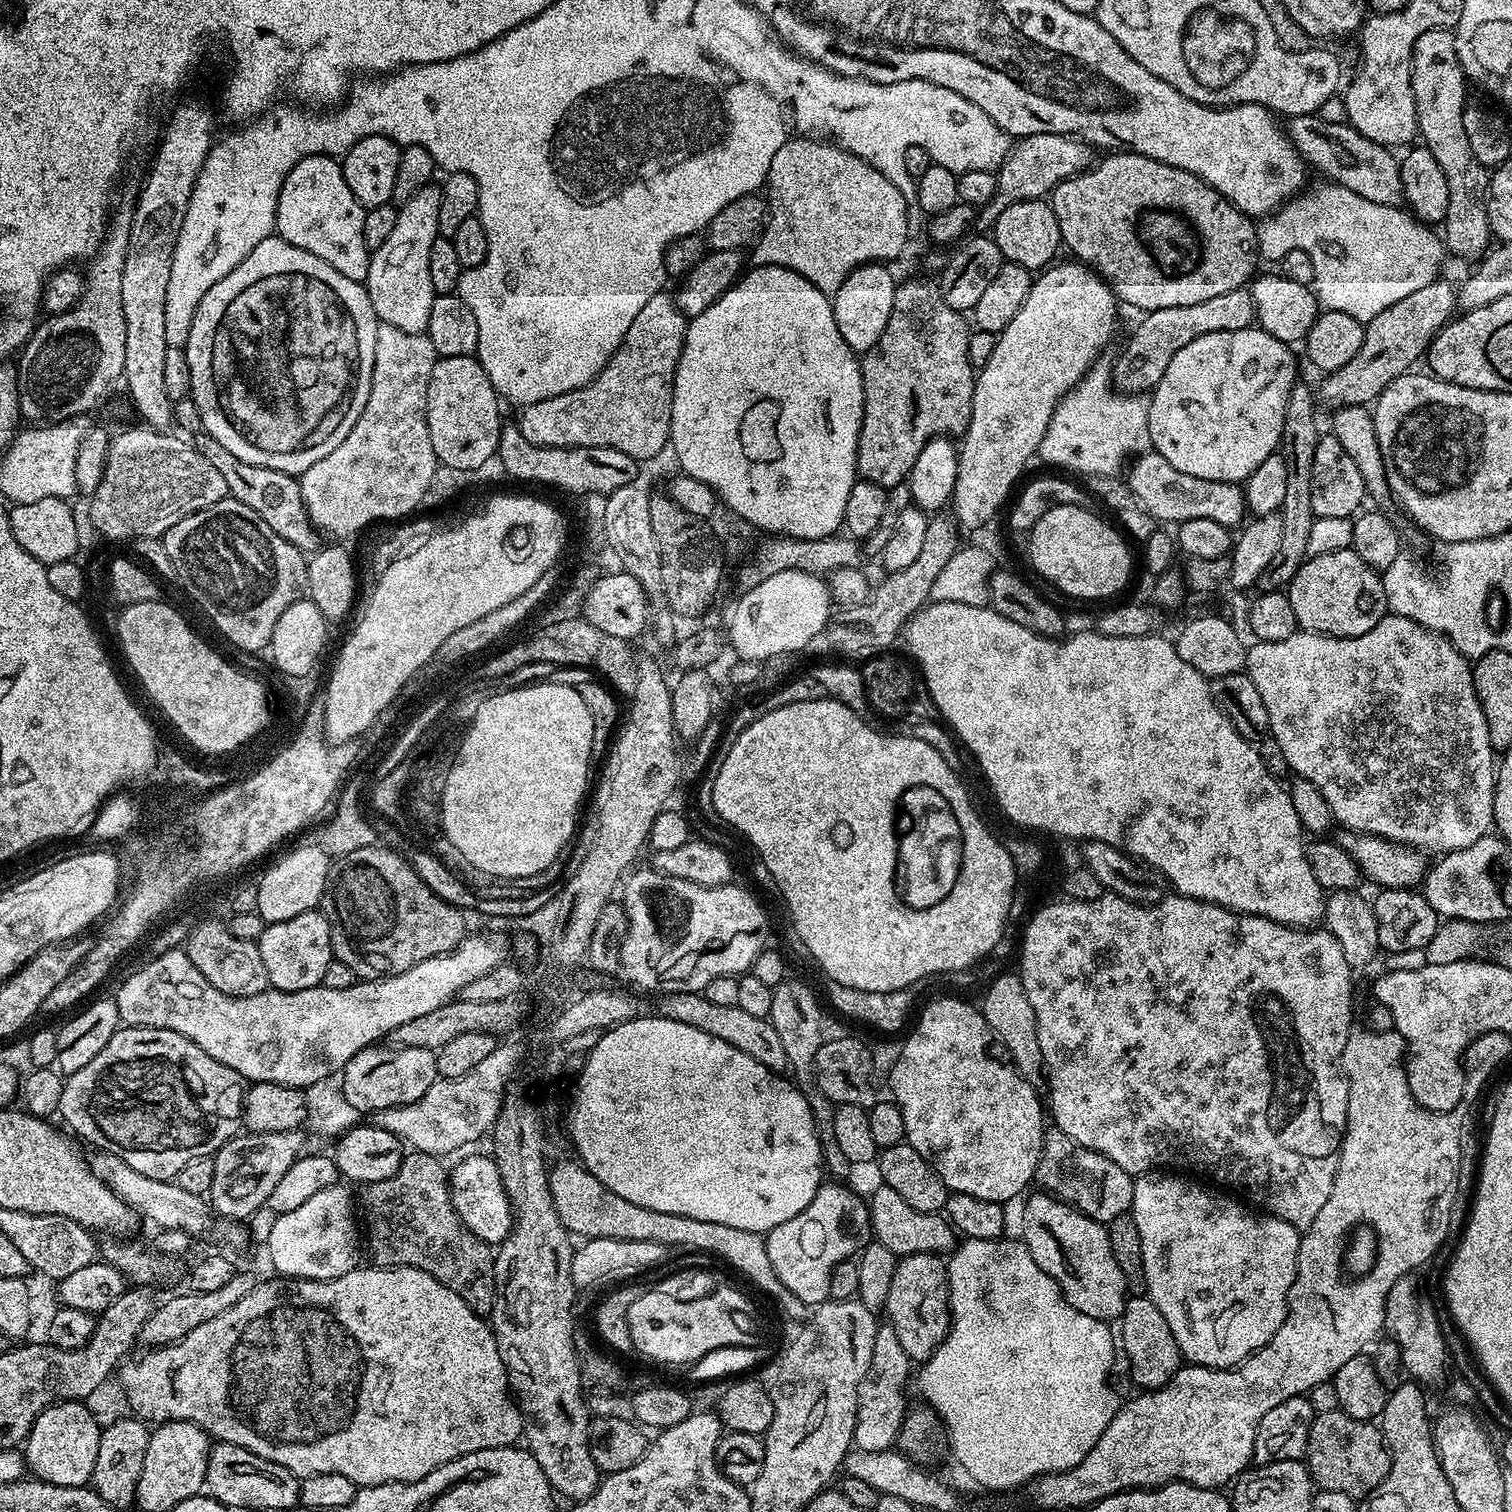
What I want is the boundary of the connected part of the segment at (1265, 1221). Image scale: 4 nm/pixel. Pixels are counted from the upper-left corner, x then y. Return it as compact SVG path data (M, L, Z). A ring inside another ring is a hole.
M1140 1174L1134 1180L1130 1214L1134 1222L1138 1222L1138 1234L1142 1238L1148 1283L1146 1296L1162 1310L1162 1318L1166 1318L1178 1342L1181 1357L1189 1365L1235 1368L1259 1348L1265 1348L1286 1318L1290 1286L1296 1277L1301 1233L1285 1220L1247 1212L1239 1199L1228 1194L1215 1196L1183 1178L1188 1179L1180 1174Z

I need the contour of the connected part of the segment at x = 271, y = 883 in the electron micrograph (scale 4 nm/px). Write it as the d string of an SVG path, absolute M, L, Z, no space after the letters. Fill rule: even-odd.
M304 844L286 853L277 864L265 870L264 877L259 877L256 911L264 919L265 925L286 922L286 918L295 918L297 914L313 911L324 899L329 875L329 853L320 844Z

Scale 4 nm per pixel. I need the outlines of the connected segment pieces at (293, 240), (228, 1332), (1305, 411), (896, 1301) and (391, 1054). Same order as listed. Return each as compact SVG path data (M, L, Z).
M307 156L286 174L276 203L276 232L283 240L322 258L338 274L364 284L368 278L370 250L364 244L365 209L346 186L339 159Z
M357 1266L351 1272L342 1274L333 1280L301 1280L299 1278L275 1278L276 1280L268 1280L257 1283L254 1290L250 1290L250 1294L246 1294L246 1298L242 1298L242 1302L238 1302L234 1306L230 1306L230 1310L226 1310L222 1314L218 1314L218 1318L210 1318L210 1322L202 1322L202 1326L198 1326L198 1330L190 1330L190 1334L182 1337L177 1344L166 1344L163 1348L154 1348L145 1351L145 1356L141 1360L136 1360L133 1364L125 1363L118 1372L118 1383L125 1390L125 1396L128 1399L127 1407L136 1412L135 1415L145 1422L167 1422L169 1420L189 1420L192 1424L197 1424L199 1428L204 1429L211 1437L225 1444L233 1444L234 1446L242 1446L246 1450L250 1450L254 1454L258 1454L262 1458L266 1458L270 1462L278 1462L278 1466L286 1466L286 1470L290 1470L298 1478L305 1476L313 1476L314 1474L342 1474L342 1478L350 1478L350 1482L354 1482L357 1486L371 1486L373 1484L407 1484L414 1480L421 1480L426 1474L430 1474L430 1470L434 1470L438 1466L442 1466L446 1462L450 1462L459 1456L466 1454L474 1454L478 1450L486 1450L487 1448L507 1448L515 1445L522 1436L522 1417L520 1409L514 1399L513 1393L510 1391L508 1382L508 1371L504 1369L504 1363L500 1357L500 1351L496 1345L496 1337L492 1335L492 1329L487 1323L484 1324L481 1317L475 1312L469 1304L464 1301L462 1296L454 1294L454 1290L450 1290L446 1286L442 1286L442 1282L438 1282L438 1278L434 1278L430 1274L426 1274L420 1268L378 1268L375 1266Z
M1297 382L1292 387L1292 392L1288 395L1286 402L1282 440L1282 455L1286 462L1286 498L1278 513L1284 527L1282 546L1278 546L1278 554L1274 554L1266 570L1262 570L1262 574L1256 579L1255 587L1261 593L1274 592L1291 584L1294 574L1301 568L1308 556L1306 542L1310 542L1310 528L1314 519L1310 506L1310 482L1314 466L1314 450L1322 438L1321 433L1316 433L1316 404L1318 405L1318 400L1313 389L1311 392L1304 382Z
M937 1253L914 1254L903 1257L894 1270L894 1282L890 1282L890 1298L886 1309L887 1323L897 1334L898 1342L902 1344L912 1362L927 1362L938 1351L944 1339L948 1336L950 1327L950 1309L948 1306L948 1266Z
M363 1048L358 1054L354 1054L354 1058L350 1058L350 1062L344 1064L342 1071L346 1099L360 1114L375 1114L390 1107L414 1103L438 1079L435 1052L421 1048Z

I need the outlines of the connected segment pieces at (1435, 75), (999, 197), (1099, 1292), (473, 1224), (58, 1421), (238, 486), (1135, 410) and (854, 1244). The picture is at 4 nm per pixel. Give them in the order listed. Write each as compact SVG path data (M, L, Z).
M1447 28L1426 30L1414 46L1412 55L1412 89L1416 103L1416 126L1423 147L1434 154L1442 166L1450 190L1446 214L1442 221L1442 240L1447 251L1464 260L1476 262L1489 251L1492 231L1488 225L1489 169L1478 162L1468 141L1464 125L1464 68L1456 53L1456 37Z
M1034 134L1023 137L1017 144L1020 145L1017 148L1015 145L1009 151L1004 163L996 172L994 198L990 198L990 202L979 209L979 223L981 220L985 226L995 224L998 214L1002 214L1002 210L1006 210L1006 206L1014 206L1014 202L1022 202L1023 200L1038 200L1047 197L1061 180L1085 172L1094 163L1093 145L1075 134L1070 136Z
M1043 1190L1024 1204L1023 1244L1028 1247L1034 1262L1056 1280L1056 1285L1082 1314L1105 1322L1119 1321L1124 1306L1130 1299L1128 1283L1110 1250L1108 1229L1097 1220L1091 1220L1065 1200L1060 1200Z
M468 1156L450 1168L448 1193L452 1208L465 1226L490 1246L499 1246L512 1230L513 1203L504 1189L497 1161L492 1156Z
M61 1402L52 1405L32 1423L28 1431L22 1448L27 1471L47 1484L85 1487L92 1479L101 1431L102 1425L95 1419L87 1403Z
M205 432L196 434L192 444L210 462L214 470L222 474L231 499L250 506L279 537L284 538L300 551L312 554L321 547L322 538L315 525L308 519L308 509L302 498L300 483L291 473L244 463L235 458L234 454L226 450L217 439Z
M1101 358L1092 365L1092 369L1089 370L1083 378L1078 381L1072 389L1070 389L1064 397L1061 398L1060 404L1054 410L1054 414L1050 418L1050 426L1046 430L1046 434L1042 438L1040 443L1040 451L1038 453L1039 459L1044 459L1048 464L1057 464L1060 468L1073 468L1076 472L1082 472L1081 474L1102 475L1111 476L1119 473L1119 468L1123 466L1124 459L1127 456L1129 458L1135 457L1137 454L1147 453L1150 448L1150 441L1148 438L1148 400L1140 394L1121 394L1114 387L1114 368L1111 363L1107 364L1107 359Z
M821 1183L810 1206L765 1235L768 1258L784 1286L802 1303L819 1306L828 1299L830 1276L843 1260L868 1247L872 1233L869 1205L840 1184Z

